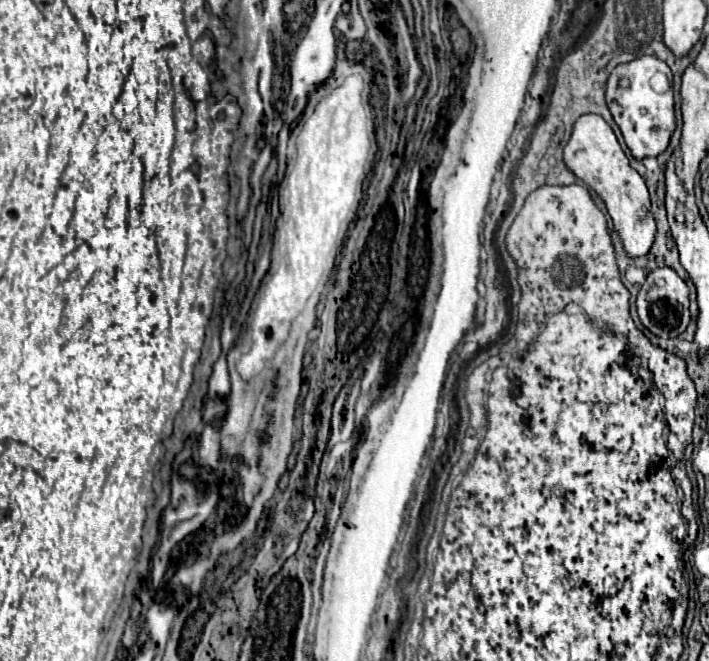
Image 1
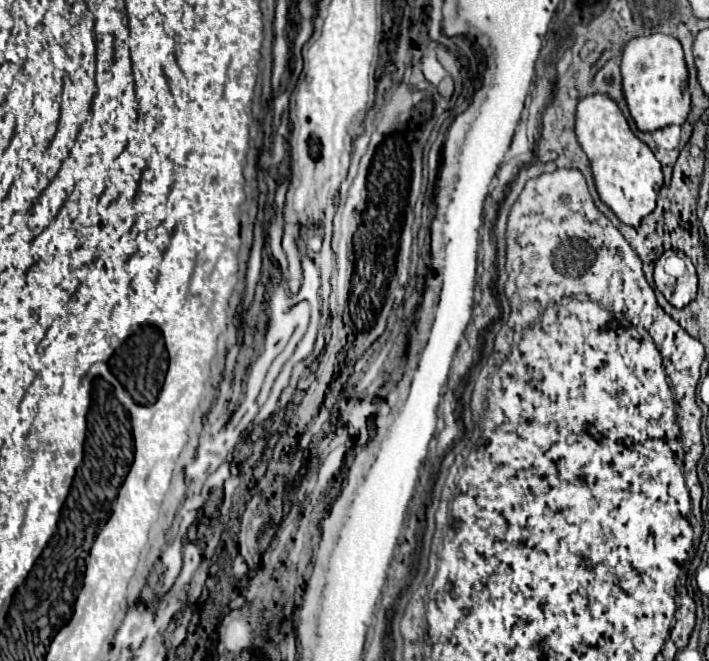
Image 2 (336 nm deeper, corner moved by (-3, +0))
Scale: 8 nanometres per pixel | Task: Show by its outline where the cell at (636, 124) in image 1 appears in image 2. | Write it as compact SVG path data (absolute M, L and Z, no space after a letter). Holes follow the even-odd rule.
M667 34L639 36L627 42L621 60L623 92L631 116L639 130L653 132L671 124L683 124L691 108L691 94L687 86L687 64L683 58L683 48L677 38Z

